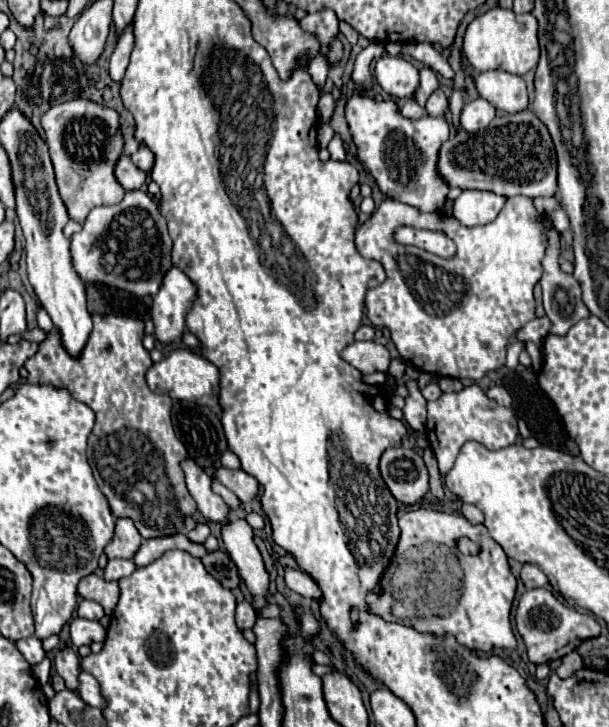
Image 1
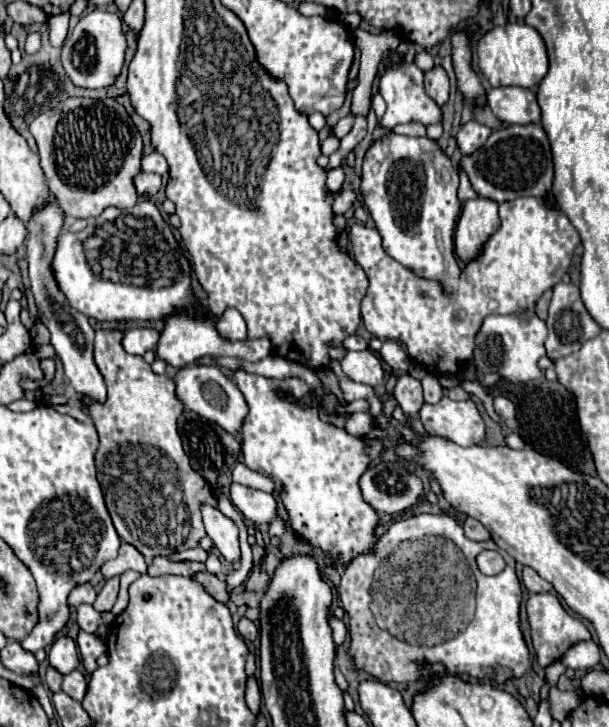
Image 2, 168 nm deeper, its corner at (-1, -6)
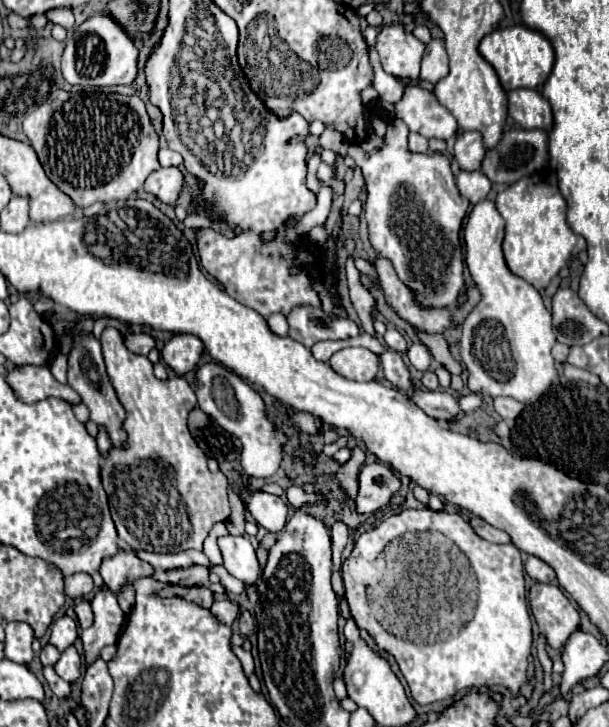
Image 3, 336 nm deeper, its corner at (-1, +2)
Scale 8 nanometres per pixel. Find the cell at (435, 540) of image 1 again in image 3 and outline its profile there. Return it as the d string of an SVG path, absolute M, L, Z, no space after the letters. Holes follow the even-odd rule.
M429 507L420 509L406 509L400 514L394 514L386 518L378 528L364 532L350 554L350 558L342 564L342 580L344 580L344 598L350 606L350 614L356 620L358 628L364 628L376 642L376 646L390 656L396 658L400 672L404 674L410 694L418 704L432 704L440 700L450 700L456 692L468 690L472 686L476 688L490 688L490 686L506 686L516 694L520 686L526 682L526 668L528 668L528 656L532 650L532 622L526 606L526 588L524 588L524 566L520 558L520 550L512 544L490 544L466 522L464 516L459 513L446 510L430 510Z

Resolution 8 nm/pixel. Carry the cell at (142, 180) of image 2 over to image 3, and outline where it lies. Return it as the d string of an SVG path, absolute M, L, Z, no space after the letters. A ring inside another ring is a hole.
M170 166L170 168L154 170L154 172L146 178L144 190L146 190L148 194L154 194L160 202L174 204L174 200L178 198L180 186L182 186L182 172L180 172L178 168L174 168L174 166Z

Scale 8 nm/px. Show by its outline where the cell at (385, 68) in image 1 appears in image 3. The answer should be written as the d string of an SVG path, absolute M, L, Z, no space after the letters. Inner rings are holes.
M398 78L404 86L404 96L394 104L396 116L406 122L410 132L418 132L426 138L448 140L456 134L456 118L434 96L432 90L420 86L416 78Z

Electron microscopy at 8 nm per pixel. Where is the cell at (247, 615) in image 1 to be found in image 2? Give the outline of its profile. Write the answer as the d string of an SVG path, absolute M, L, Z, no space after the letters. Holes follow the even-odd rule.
M242 618L242 620L238 622L238 632L240 632L240 636L242 636L244 640L254 640L254 638L258 636L258 628L254 626L254 622L250 622L250 620L246 620L246 618Z

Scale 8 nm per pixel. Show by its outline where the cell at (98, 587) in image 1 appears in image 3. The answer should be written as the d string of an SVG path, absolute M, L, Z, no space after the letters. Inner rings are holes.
M72 574L64 578L64 592L70 598L84 598L94 590L94 582L90 574Z

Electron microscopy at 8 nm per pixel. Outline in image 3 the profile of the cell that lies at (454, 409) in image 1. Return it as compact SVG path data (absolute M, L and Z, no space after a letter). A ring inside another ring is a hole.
M414 390L412 400L432 418L440 422L454 424L460 416L460 402L456 394L450 394L446 390Z

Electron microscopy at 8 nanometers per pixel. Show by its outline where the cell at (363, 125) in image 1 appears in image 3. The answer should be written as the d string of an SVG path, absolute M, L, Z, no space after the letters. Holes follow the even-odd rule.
M398 118L388 124L382 148L374 150L368 156L360 145L350 145L346 156L353 157L355 165L364 174L364 216L368 220L372 248L380 256L392 260L396 272L400 274L400 280L406 286L412 286L412 290L416 290L416 298L422 306L452 306L458 300L458 294L464 286L464 254L460 244L460 226L470 202L464 200L456 188L454 174L450 170L450 160L440 152L410 152L408 126Z

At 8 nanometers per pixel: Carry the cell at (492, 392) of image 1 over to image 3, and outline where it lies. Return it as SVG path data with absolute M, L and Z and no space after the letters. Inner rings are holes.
M500 396L500 398L494 400L494 410L500 414L500 418L512 422L524 410L524 404L514 400L514 398L502 398Z

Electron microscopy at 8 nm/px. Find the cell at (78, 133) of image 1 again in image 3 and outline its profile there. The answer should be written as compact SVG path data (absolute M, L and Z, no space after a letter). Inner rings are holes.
M96 88L84 92L54 90L32 114L24 118L24 128L32 128L32 134L26 134L32 138L32 148L36 150L48 178L68 194L78 208L86 208L94 202L126 200L144 186L150 172L160 168L156 158L158 134L154 132L144 102L138 96L122 96Z

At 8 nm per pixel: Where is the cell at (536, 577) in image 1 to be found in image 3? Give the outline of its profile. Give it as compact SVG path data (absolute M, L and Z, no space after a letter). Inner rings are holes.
M530 556L530 558L526 560L524 568L526 568L526 574L528 574L532 580L536 580L536 582L554 582L554 580L556 580L554 570L552 570L546 562L542 562L540 558L536 558L536 556Z

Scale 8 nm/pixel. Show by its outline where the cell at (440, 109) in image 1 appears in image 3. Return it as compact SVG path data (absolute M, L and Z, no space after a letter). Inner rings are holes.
M432 40L424 50L420 78L430 84L438 84L446 76L448 76L448 56L444 44L442 40Z

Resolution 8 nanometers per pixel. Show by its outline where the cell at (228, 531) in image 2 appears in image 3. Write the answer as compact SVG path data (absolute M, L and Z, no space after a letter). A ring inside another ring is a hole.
M220 536L218 538L220 552L224 556L224 568L244 584L254 584L260 574L260 564L256 560L256 552L248 538L244 536Z

